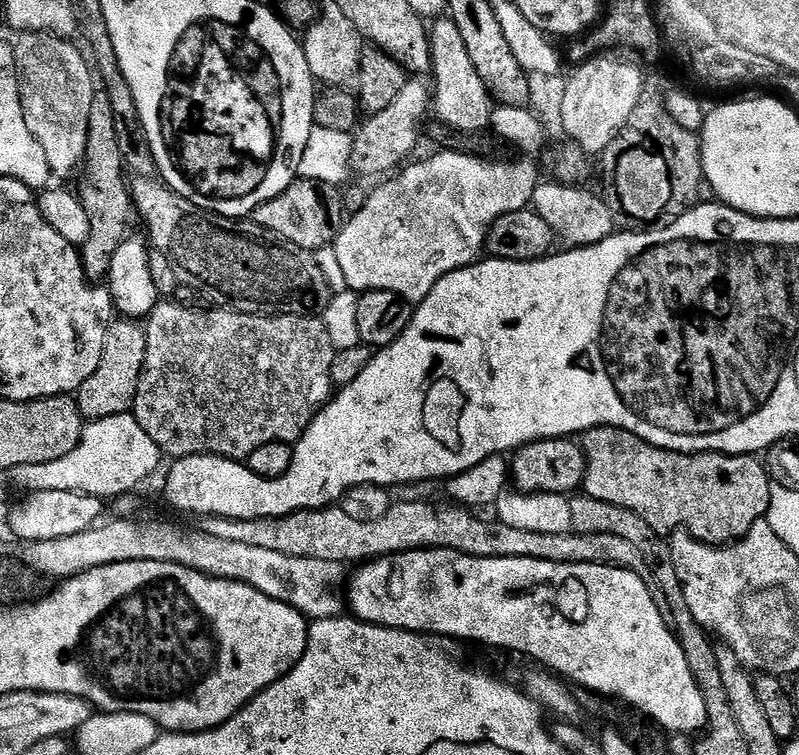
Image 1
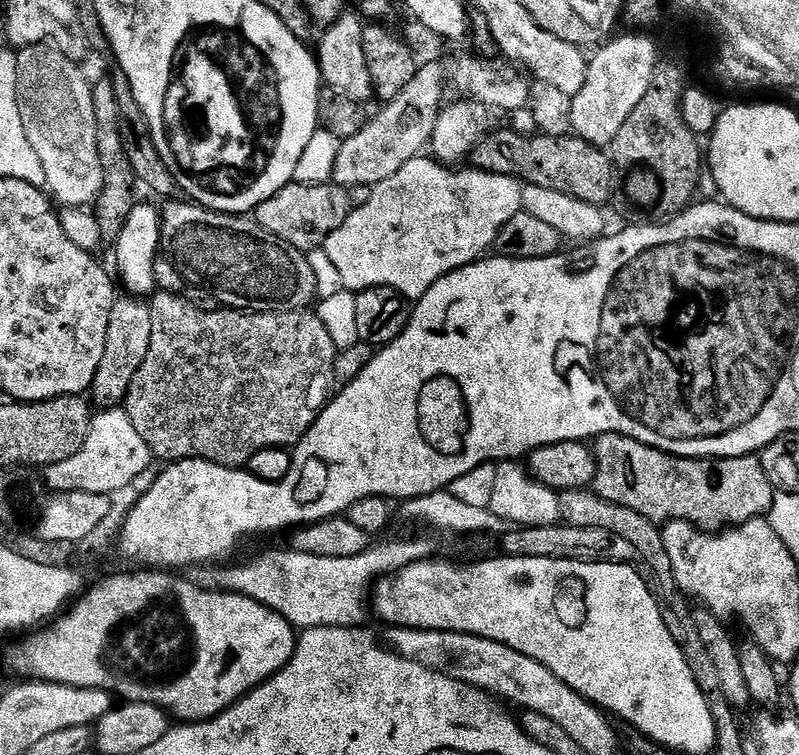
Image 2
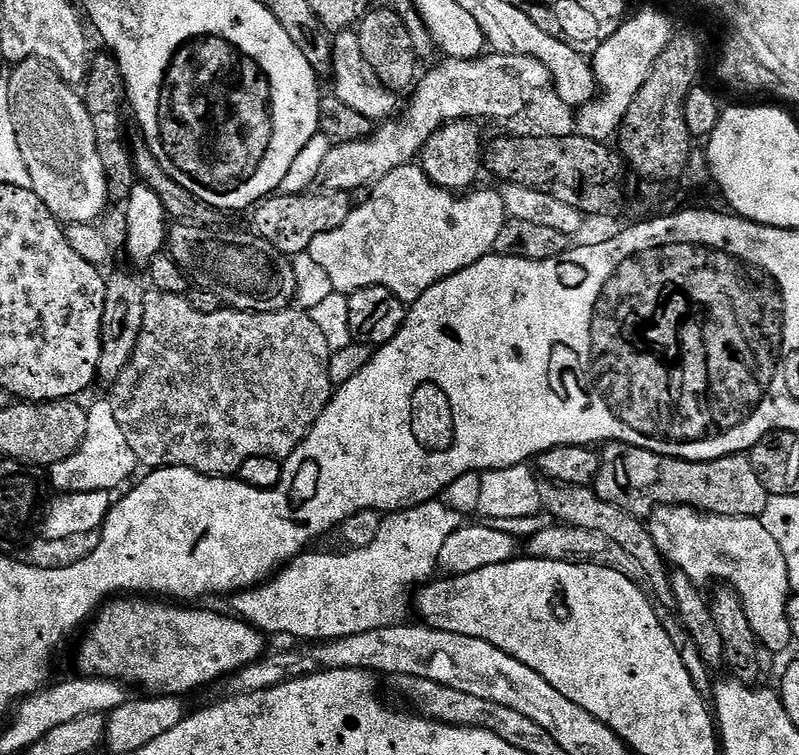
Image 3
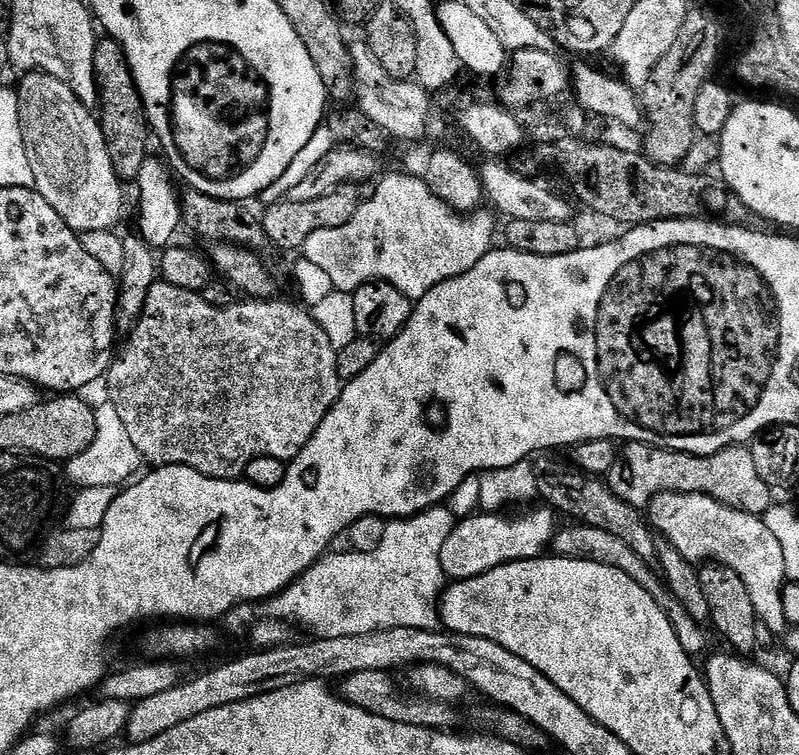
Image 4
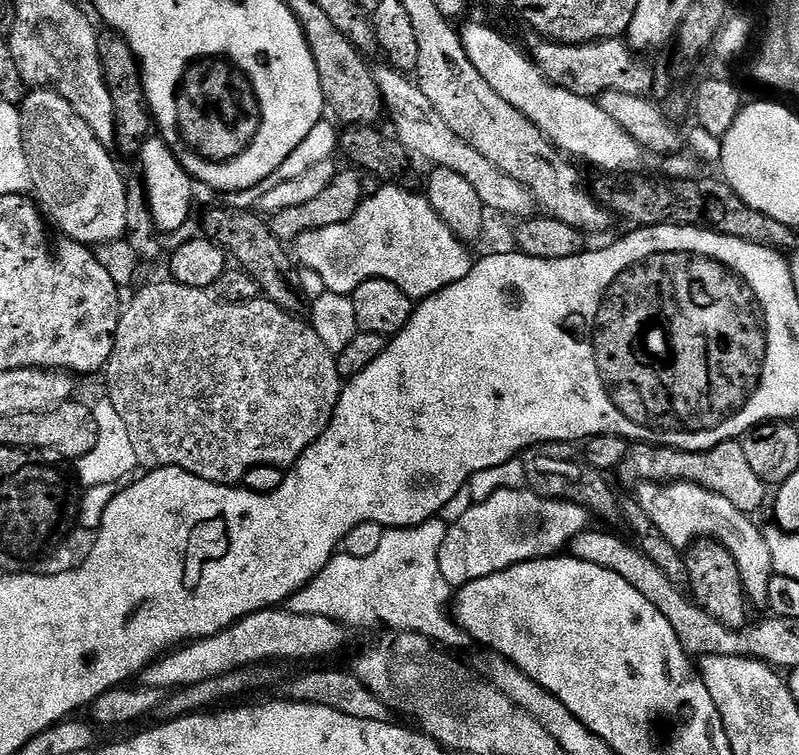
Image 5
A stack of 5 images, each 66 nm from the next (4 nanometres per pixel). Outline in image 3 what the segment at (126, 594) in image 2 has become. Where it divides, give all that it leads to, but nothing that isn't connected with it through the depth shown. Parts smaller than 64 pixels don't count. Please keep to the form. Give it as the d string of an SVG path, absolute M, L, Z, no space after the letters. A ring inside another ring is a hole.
M128 594L123 598L113 599L99 613L95 621L96 629L80 644L79 671L89 676L105 676L111 680L141 680L148 684L149 693L184 698L187 697L187 692L196 692L215 680L223 681L236 675L240 669L265 655L265 637L261 629L235 615L223 616L220 612L211 612L208 608L200 607L204 606L181 606L176 602L149 598L144 594Z

